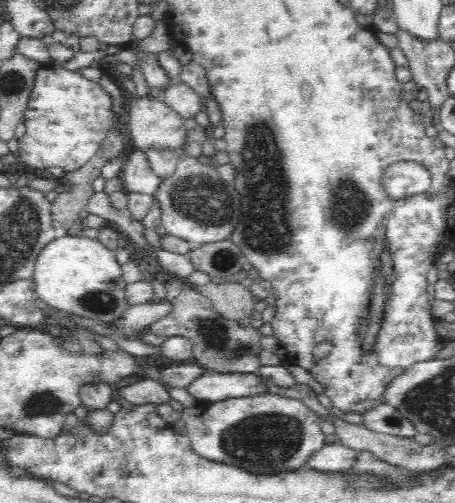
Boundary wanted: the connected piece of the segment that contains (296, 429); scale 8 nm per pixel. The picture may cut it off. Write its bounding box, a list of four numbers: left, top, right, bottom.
[181,394,325,475]

